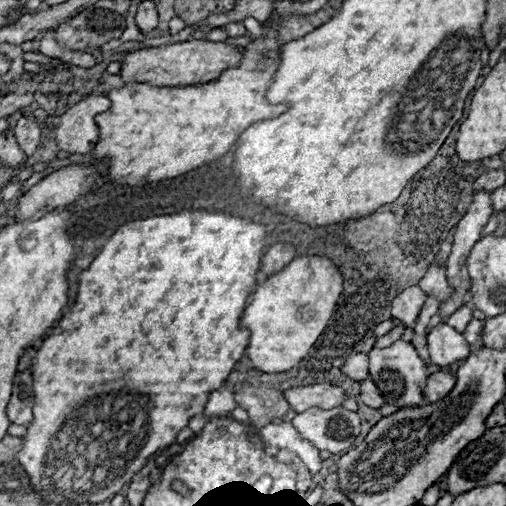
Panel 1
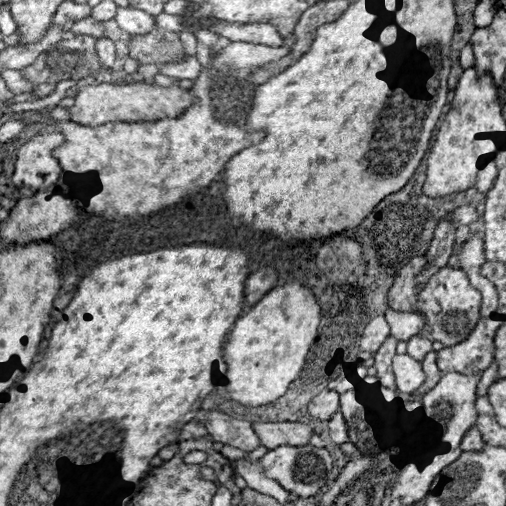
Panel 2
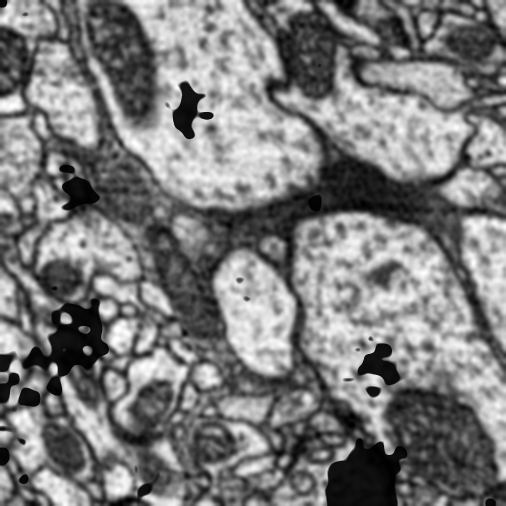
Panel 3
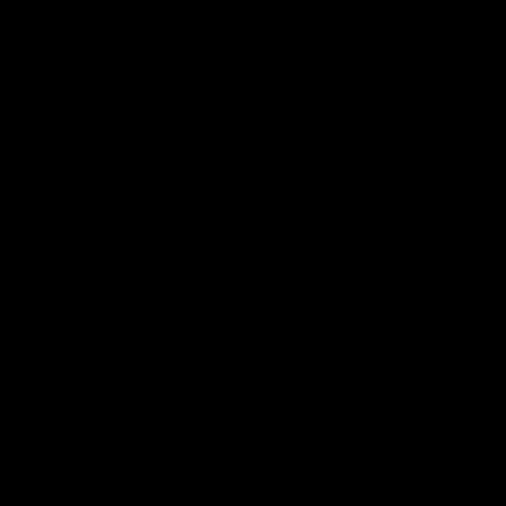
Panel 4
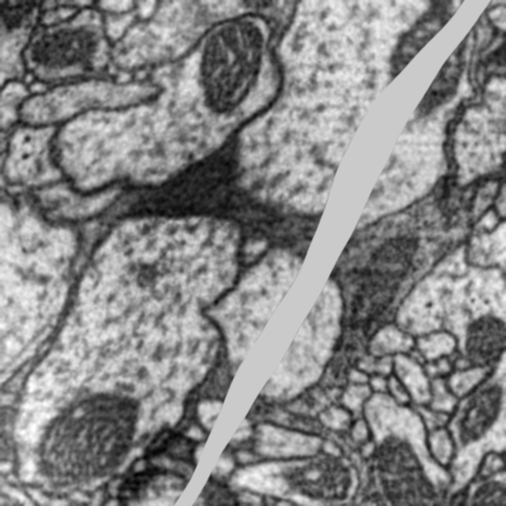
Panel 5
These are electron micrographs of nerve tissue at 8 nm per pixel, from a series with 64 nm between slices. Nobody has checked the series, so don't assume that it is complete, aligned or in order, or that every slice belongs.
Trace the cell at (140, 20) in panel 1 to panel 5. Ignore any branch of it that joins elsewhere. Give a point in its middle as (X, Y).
(116, 24)

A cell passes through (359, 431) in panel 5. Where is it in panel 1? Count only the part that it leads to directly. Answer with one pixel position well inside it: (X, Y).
(370, 394)

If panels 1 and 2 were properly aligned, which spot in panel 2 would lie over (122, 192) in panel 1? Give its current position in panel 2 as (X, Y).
(88, 231)

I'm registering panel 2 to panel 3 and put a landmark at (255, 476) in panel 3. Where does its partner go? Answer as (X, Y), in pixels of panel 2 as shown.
(263, 498)

